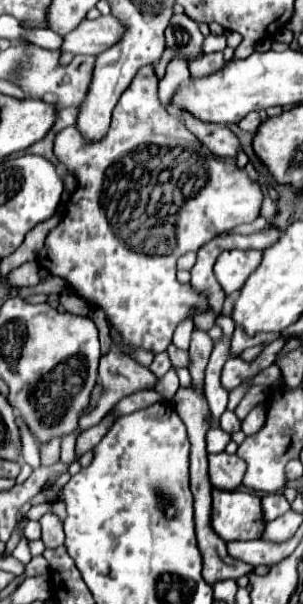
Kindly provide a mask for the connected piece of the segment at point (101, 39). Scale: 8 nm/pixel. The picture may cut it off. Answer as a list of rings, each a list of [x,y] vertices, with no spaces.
[[[99,16],[97,20],[83,20],[69,36],[63,38],[61,52],[71,54],[101,54],[119,42],[123,24],[113,16]]]

